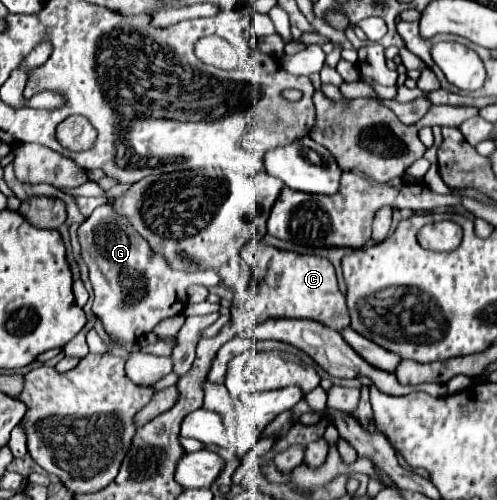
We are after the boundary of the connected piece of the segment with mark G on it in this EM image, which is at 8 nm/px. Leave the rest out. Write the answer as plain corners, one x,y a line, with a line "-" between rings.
112,205
96,207
78,227
78,237
94,289
92,311
102,321
106,333
120,343
134,343
144,333
150,333
162,319
182,313
188,285
200,283
216,287
220,283
216,271
172,271

